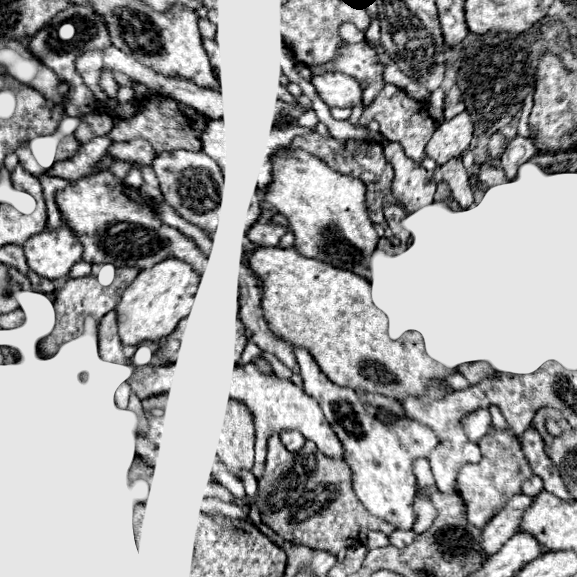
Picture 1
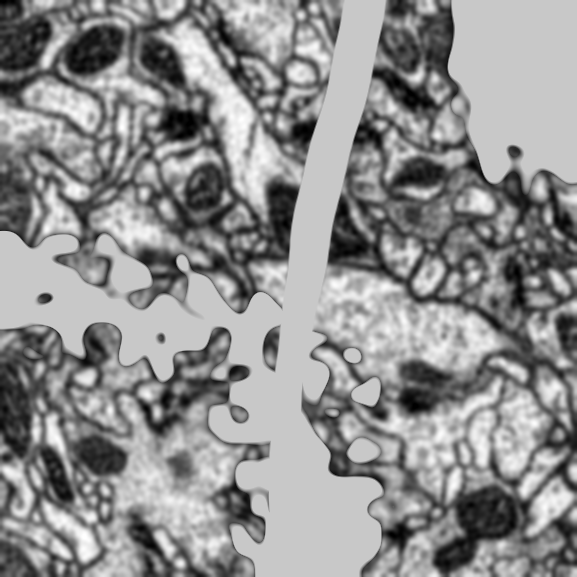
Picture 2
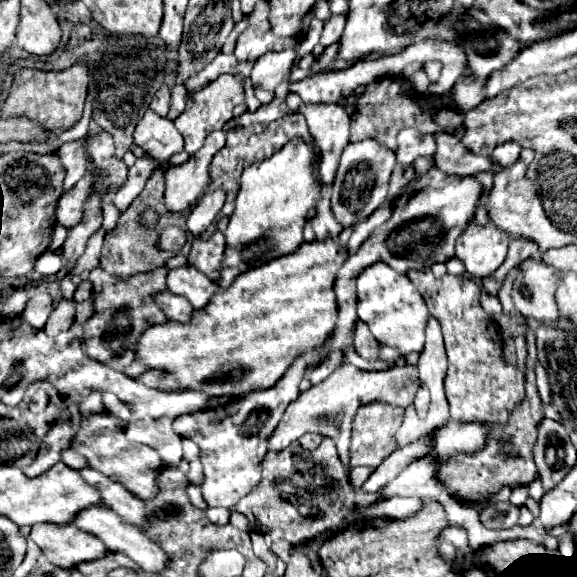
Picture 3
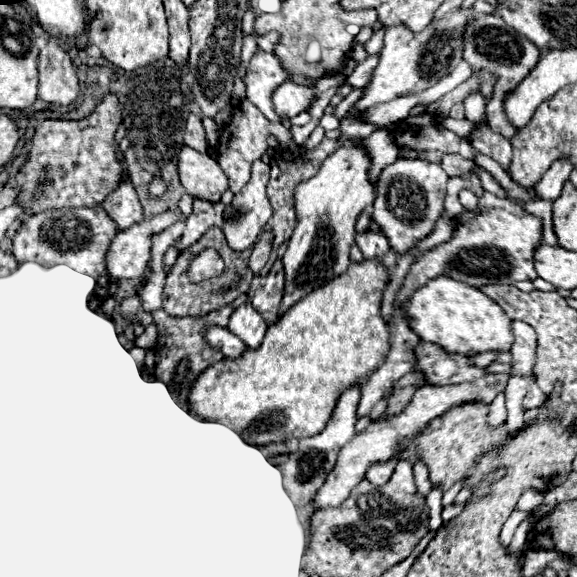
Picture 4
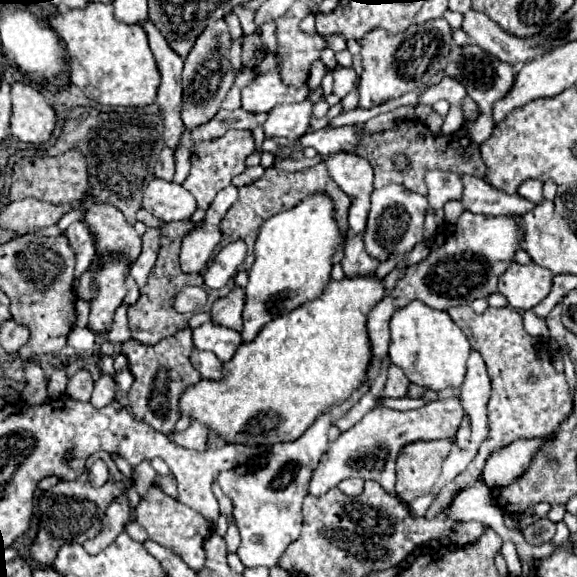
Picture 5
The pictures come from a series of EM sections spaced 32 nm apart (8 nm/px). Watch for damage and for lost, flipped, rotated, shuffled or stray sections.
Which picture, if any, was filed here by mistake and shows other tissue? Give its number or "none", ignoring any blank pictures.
none

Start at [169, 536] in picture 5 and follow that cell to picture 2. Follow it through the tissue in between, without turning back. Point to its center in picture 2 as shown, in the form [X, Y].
[523, 427]

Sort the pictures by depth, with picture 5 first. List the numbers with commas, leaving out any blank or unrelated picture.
5, 3, 1, 4, 2

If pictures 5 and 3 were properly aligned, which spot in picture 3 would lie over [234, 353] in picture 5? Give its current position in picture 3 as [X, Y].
[208, 301]

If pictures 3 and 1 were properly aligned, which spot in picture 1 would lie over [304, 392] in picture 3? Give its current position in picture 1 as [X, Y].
[298, 389]

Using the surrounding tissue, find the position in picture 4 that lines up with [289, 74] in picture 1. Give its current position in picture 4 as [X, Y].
[343, 82]

